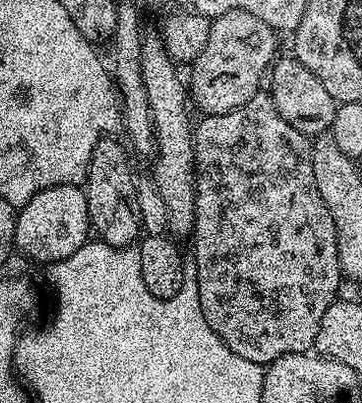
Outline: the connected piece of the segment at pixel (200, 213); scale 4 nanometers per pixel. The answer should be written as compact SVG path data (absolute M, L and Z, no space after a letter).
M270 92L254 93L241 107L221 115L206 114L203 122L194 126L195 135L195 196L193 198L193 216L195 228L193 242L195 253L193 259L197 263L197 287L201 299L201 311L205 311L205 319L213 331L227 344L241 359L249 359L253 363L264 367L272 361L293 355L306 353L314 346L317 331L321 327L321 318L325 311L340 296L339 256L337 255L337 231L333 227L333 215L329 215L329 207L325 207L325 199L321 199L321 191L317 191L317 179L313 179L313 159L311 158L311 141L308 134L297 131L277 111Z

